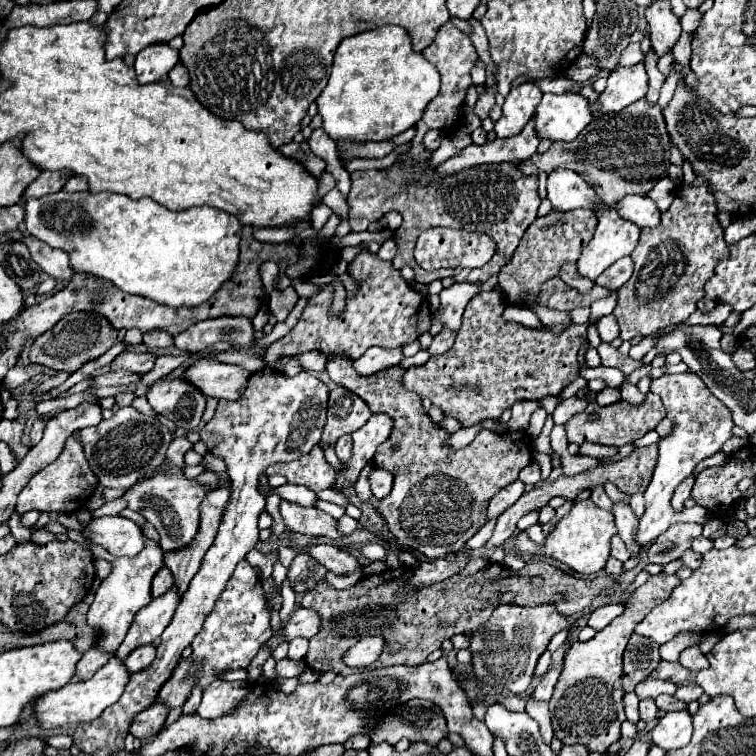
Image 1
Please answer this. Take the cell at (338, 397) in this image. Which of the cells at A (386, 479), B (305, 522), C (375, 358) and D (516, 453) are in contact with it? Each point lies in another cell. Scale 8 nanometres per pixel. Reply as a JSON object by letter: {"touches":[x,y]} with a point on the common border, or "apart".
{"A":"apart","B":"apart","C":"apart","D":{"touches":[357,396]}}

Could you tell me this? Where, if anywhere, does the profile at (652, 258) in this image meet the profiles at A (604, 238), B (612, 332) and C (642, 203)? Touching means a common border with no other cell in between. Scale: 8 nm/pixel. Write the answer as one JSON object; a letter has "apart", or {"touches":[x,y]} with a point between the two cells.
{"A":{"touches":[637,243]},"B":{"touches":[618,323]},"C":{"touches":[655,225]}}

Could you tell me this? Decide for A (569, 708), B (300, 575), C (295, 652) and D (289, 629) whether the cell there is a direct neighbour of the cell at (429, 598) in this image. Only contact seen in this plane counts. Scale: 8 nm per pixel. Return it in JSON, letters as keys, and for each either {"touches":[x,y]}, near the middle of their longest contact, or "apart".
{"A":"apart","B":{"touches":[312,588]},"C":{"touches":[307,648]},"D":{"touches":[317,616]}}

